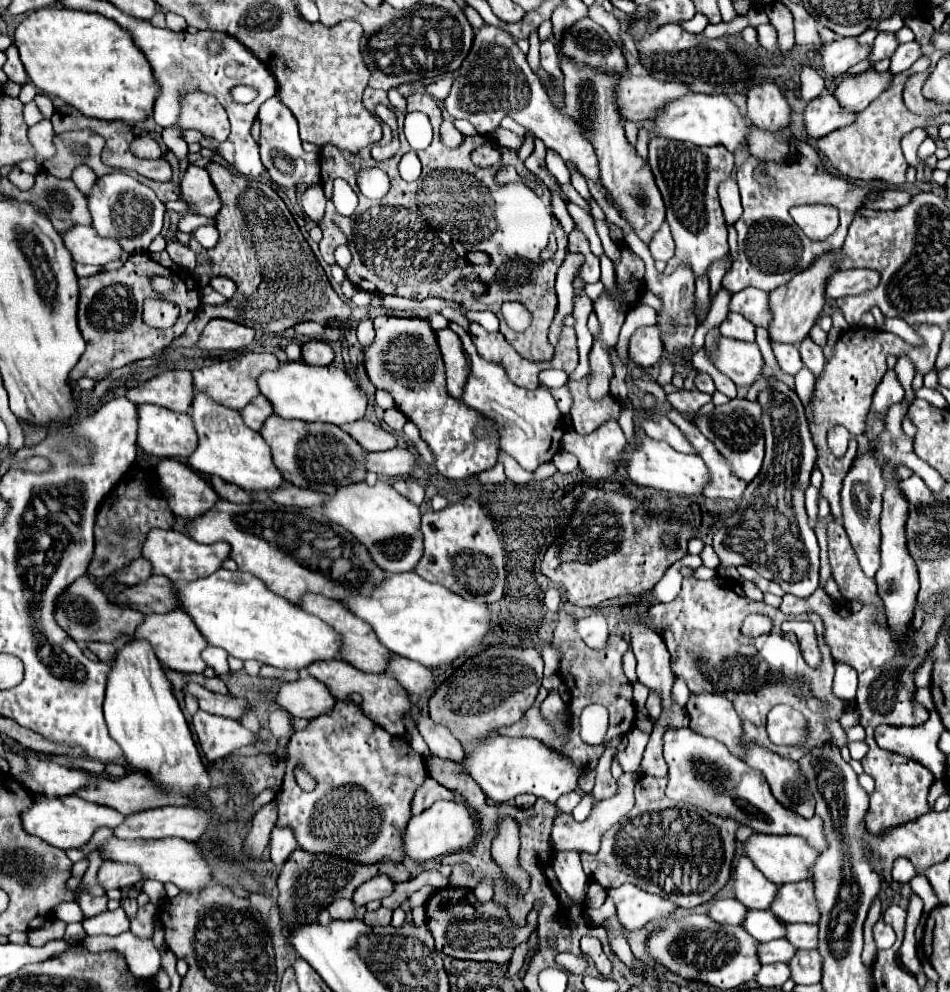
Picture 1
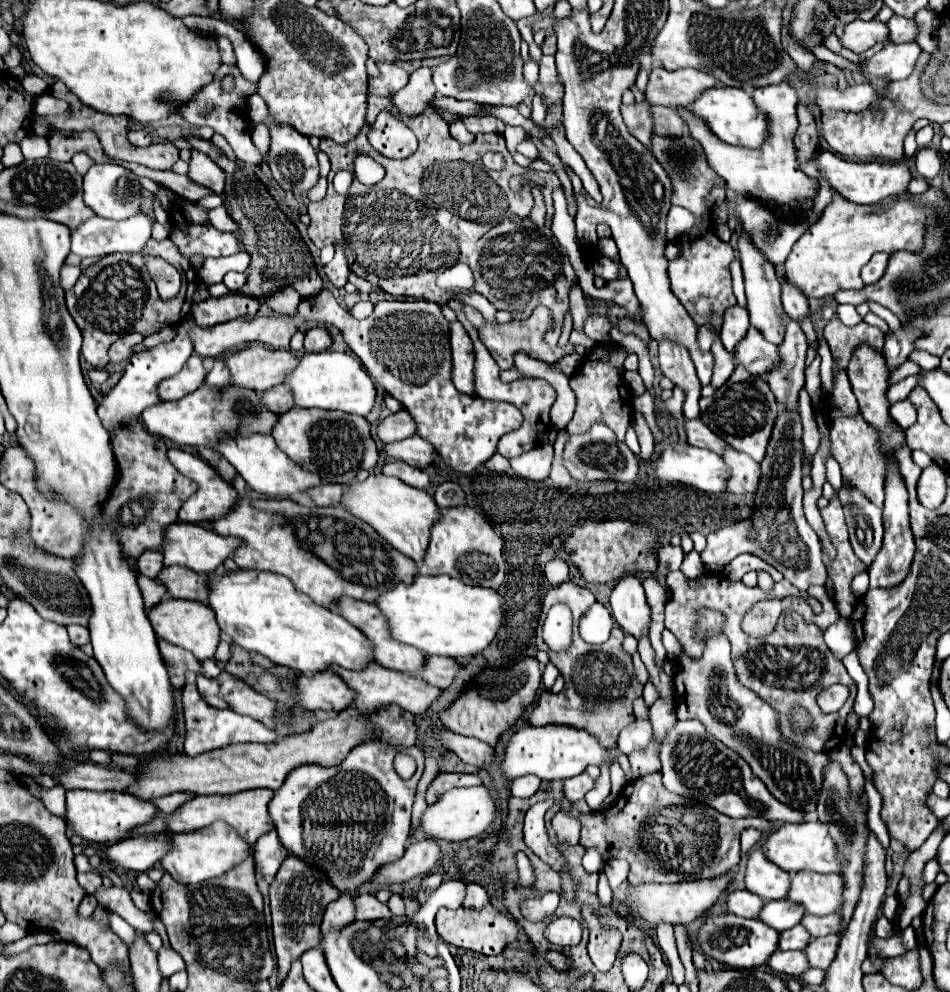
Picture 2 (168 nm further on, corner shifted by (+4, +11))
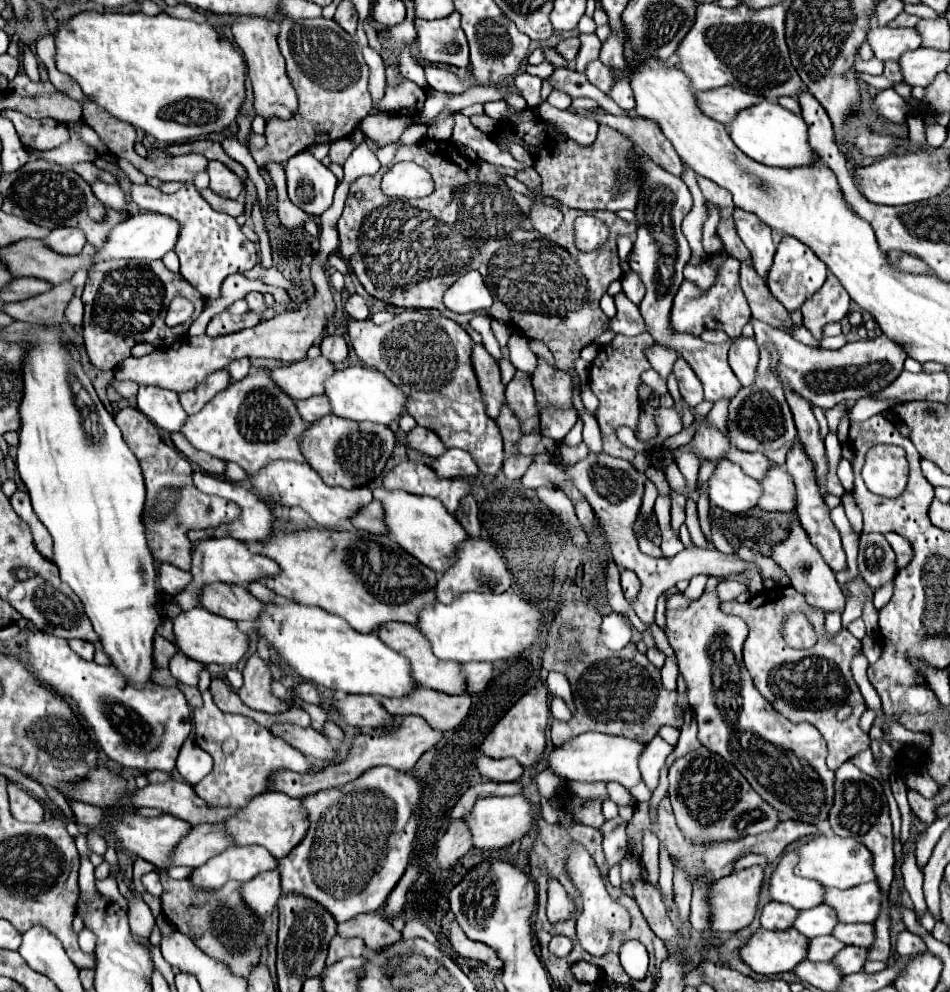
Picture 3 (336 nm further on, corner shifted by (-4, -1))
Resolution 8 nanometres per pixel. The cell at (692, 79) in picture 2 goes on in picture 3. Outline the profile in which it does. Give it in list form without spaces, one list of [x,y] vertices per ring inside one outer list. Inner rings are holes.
[[[722,86],[722,88],[714,88],[714,90],[696,92],[698,108],[706,116],[710,116],[710,118],[714,118],[726,126],[736,112],[740,112],[752,104],[758,104],[760,100],[762,100],[760,96],[746,94],[734,86]]]

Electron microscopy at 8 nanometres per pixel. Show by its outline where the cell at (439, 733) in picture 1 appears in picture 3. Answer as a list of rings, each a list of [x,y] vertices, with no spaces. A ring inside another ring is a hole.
[[[484,754],[478,756],[476,768],[484,778],[488,778],[492,782],[516,782],[522,774],[522,766],[516,760],[512,760],[512,758],[494,760]]]

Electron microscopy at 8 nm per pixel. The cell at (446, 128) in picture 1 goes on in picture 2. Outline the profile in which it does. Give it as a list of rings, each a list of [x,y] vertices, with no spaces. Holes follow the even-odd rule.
[[[452,122],[450,124],[450,134],[452,134],[452,138],[456,138],[462,144],[468,144],[468,142],[474,140],[474,134],[470,134],[462,122]]]

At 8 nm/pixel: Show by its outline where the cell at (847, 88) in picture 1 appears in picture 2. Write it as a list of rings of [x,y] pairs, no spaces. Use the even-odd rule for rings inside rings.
[[[886,42],[884,48],[870,60],[866,60],[866,64],[862,66],[866,82],[870,76],[882,76],[886,80],[908,78],[912,74],[912,68],[916,66],[920,52],[922,48],[916,42],[904,42],[904,44]]]

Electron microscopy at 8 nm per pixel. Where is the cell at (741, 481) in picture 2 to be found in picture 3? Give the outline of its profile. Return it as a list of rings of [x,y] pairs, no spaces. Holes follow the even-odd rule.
[[[780,466],[768,468],[764,478],[760,480],[760,486],[762,486],[762,496],[758,500],[760,510],[790,512],[794,508],[796,504],[794,482],[784,468]]]

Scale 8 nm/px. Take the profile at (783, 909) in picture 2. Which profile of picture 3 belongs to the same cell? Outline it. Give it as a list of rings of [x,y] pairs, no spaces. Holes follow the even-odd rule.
[[[820,904],[812,910],[798,912],[792,928],[796,928],[806,938],[816,938],[816,936],[822,936],[822,934],[830,934],[836,924],[838,924],[836,914],[828,906]]]

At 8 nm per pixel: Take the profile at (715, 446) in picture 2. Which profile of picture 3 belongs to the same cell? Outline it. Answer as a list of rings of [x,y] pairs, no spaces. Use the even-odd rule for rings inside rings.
[[[738,448],[728,450],[726,460],[738,464],[748,476],[752,476],[752,478],[756,478],[756,480],[760,480],[760,476],[764,476],[766,468],[772,466],[772,464],[770,464],[768,460],[764,460],[764,456],[760,456],[758,452],[756,452],[756,454],[750,454],[750,452],[742,452],[742,450],[738,450]]]

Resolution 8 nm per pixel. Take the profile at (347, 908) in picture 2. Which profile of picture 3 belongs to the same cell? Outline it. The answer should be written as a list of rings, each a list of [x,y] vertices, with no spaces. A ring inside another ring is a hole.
[[[336,934],[328,948],[326,964],[334,964],[334,960],[342,960],[346,956],[362,956],[366,952],[366,944],[360,938],[344,938]]]

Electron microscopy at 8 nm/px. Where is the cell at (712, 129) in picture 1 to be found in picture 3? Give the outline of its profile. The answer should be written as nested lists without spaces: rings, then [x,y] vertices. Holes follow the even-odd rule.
[[[762,100],[742,112],[738,112],[732,122],[728,124],[730,138],[732,142],[752,160],[762,162],[766,166],[780,166],[780,168],[794,168],[794,166],[804,166],[812,164],[816,154],[812,152],[808,144],[808,126],[806,122],[782,108],[778,102],[768,102]]]

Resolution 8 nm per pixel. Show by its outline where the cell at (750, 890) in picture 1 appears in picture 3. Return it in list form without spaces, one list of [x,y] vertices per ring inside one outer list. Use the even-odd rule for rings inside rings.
[[[788,852],[778,862],[776,870],[770,876],[770,898],[774,902],[790,904],[796,910],[806,910],[822,904],[824,888],[814,880],[800,878],[794,874],[794,866],[798,864],[796,852]]]

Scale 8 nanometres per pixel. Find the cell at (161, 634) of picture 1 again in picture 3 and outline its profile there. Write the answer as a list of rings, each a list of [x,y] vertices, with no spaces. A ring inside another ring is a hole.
[[[192,608],[188,612],[182,612],[178,618],[174,618],[174,638],[176,646],[192,660],[202,662],[202,664],[236,664],[246,648],[248,648],[248,638],[236,628],[236,622],[228,618],[220,618],[204,608]]]

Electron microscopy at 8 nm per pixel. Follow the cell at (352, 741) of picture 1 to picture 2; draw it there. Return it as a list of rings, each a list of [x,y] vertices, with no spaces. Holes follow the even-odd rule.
[[[368,740],[368,744],[356,746],[346,760],[340,766],[334,768],[320,768],[320,766],[300,766],[296,768],[274,792],[274,798],[268,806],[270,816],[276,824],[278,838],[282,846],[288,850],[290,856],[296,856],[316,868],[320,868],[328,880],[334,884],[334,888],[340,890],[340,894],[352,894],[362,884],[372,882],[372,876],[388,864],[398,860],[404,854],[406,840],[410,834],[410,812],[412,802],[416,794],[416,784],[424,770],[424,756],[420,748],[392,748],[380,740]],[[398,752],[404,752],[416,760],[416,772],[412,778],[404,780],[396,774],[392,762]]]

